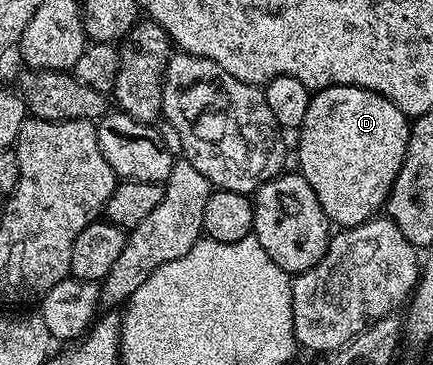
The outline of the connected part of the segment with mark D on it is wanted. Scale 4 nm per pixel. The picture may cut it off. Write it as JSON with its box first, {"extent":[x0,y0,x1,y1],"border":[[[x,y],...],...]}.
{"extent":[298,86,410,228],"border":[[[331,86],[312,94],[310,108],[306,108],[306,120],[298,127],[300,134],[300,166],[298,172],[314,188],[318,204],[322,204],[329,223],[347,228],[361,226],[377,217],[385,209],[388,194],[402,168],[406,156],[410,119],[386,96],[357,86]]]}

